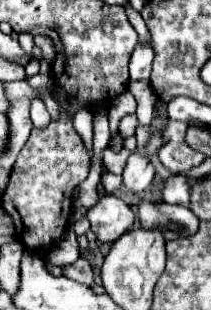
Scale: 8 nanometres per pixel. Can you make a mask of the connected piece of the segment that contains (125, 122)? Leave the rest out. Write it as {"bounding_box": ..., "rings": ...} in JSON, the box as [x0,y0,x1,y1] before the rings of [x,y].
{"bounding_box":[119,114,137,138],"rings":[[[135,114],[125,116],[119,124],[119,132],[123,138],[129,138],[129,134],[135,134],[135,128],[137,128],[137,116]]]}

